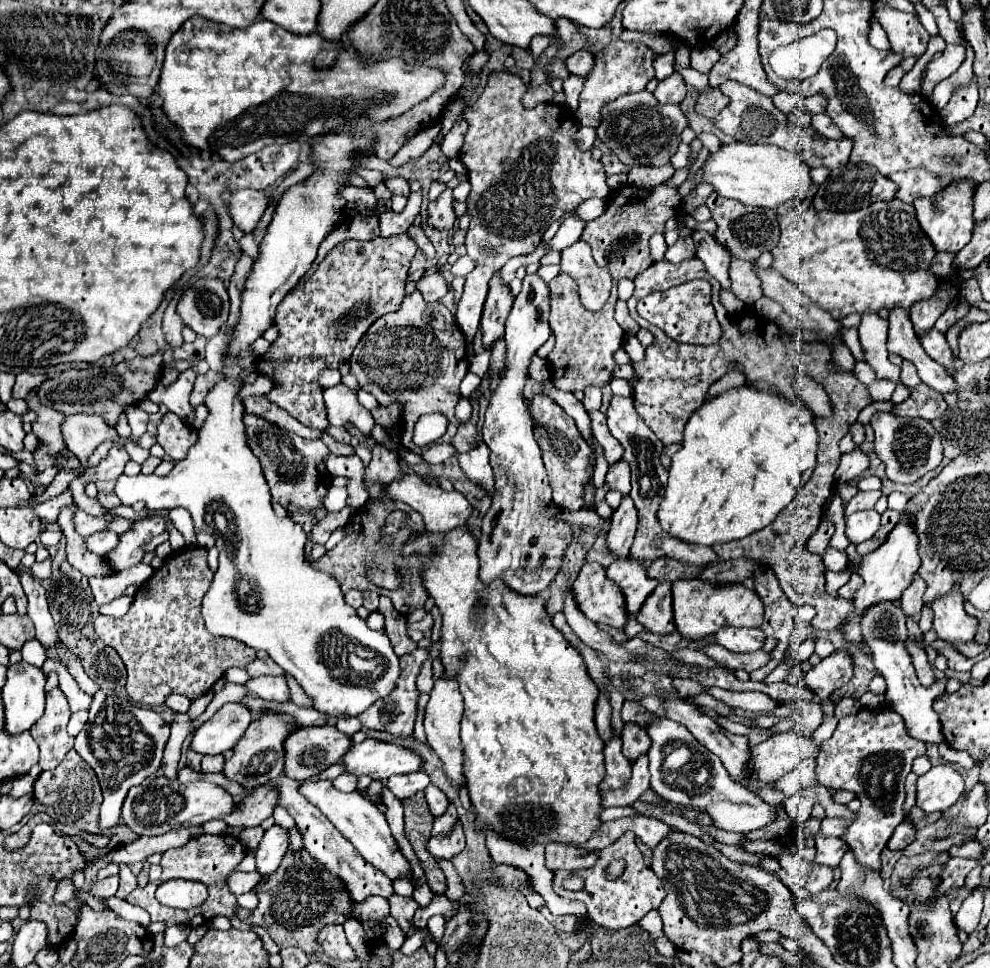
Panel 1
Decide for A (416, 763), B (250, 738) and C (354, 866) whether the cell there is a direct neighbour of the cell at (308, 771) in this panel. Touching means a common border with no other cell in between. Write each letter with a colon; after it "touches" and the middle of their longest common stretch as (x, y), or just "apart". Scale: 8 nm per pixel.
A: touches (346, 753)
B: touches (284, 747)
C: touches (290, 777)

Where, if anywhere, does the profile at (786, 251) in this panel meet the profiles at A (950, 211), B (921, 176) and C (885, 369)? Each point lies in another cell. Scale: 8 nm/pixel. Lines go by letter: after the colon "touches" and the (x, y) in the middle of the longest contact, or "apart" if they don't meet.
A: touches (922, 229)
B: touches (903, 201)
C: touches (868, 312)

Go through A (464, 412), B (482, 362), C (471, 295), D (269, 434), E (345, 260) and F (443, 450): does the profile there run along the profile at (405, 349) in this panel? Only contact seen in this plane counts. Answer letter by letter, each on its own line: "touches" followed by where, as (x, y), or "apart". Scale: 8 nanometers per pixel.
A: touches (454, 412)
B: touches (468, 364)
C: touches (461, 330)
D: apart
E: touches (372, 324)
F: touches (443, 443)

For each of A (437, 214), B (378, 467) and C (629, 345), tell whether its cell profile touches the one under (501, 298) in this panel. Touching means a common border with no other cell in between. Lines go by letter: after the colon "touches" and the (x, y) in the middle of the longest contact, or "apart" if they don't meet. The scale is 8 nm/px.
A: apart
B: apart
C: apart

